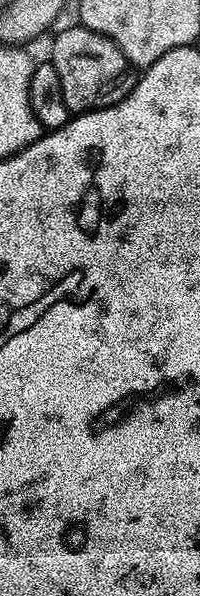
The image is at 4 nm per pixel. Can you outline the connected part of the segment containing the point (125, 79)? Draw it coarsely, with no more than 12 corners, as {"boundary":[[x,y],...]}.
{"boundary":[[73,25],[48,61],[71,115],[120,104],[135,67],[111,38]]}

